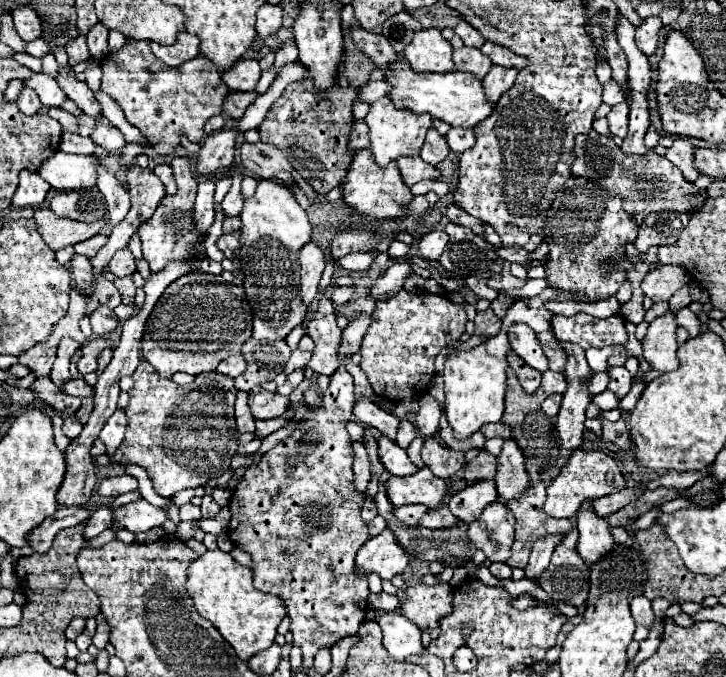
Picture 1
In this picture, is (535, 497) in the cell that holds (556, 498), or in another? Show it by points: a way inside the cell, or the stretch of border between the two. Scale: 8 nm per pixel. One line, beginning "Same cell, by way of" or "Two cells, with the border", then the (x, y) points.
Two cells, with the border (547, 485), (546, 501), (543, 505), (545, 513), (549, 515), (549, 517), (554, 517), (555, 519), (575, 518)

